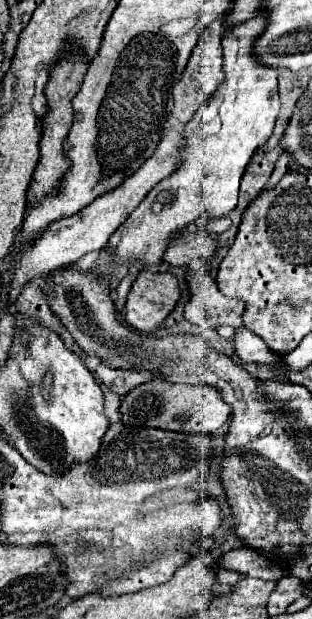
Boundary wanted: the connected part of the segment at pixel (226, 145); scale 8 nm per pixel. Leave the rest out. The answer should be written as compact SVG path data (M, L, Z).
M254 18L252 22L246 22L244 26L226 32L222 40L224 72L226 72L224 86L220 86L220 90L212 96L212 102L208 102L208 106L198 110L194 118L184 126L184 146L180 150L178 168L168 178L158 182L150 190L150 194L140 202L140 206L126 218L126 222L112 234L110 250L114 250L120 260L132 264L138 258L142 258L146 262L144 270L156 270L162 264L162 254L172 234L176 234L178 230L194 222L198 216L202 216L206 208L210 208L210 216L218 216L218 218L226 216L230 210L236 208L240 174L244 174L244 168L250 162L256 148L270 138L280 108L278 82L276 82L278 72L264 70L264 66L256 66L256 62L252 62L252 38L256 38L262 26L264 26L264 18Z

